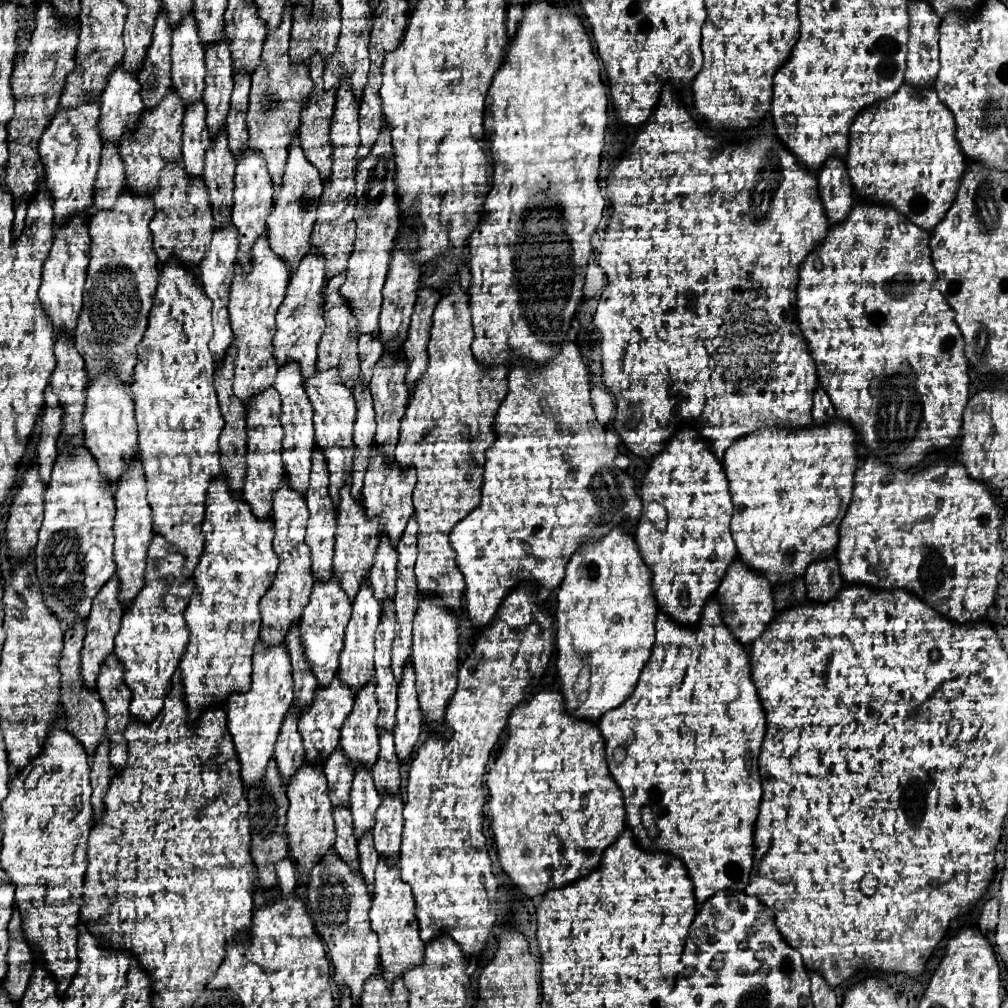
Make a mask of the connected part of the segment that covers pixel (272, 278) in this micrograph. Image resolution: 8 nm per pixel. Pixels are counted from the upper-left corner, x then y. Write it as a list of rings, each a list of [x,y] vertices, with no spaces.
[[[262,236],[252,248],[252,270],[248,274],[242,272],[242,266],[236,264],[236,276],[230,292],[230,324],[232,336],[236,344],[236,368],[234,368],[234,394],[242,400],[242,404],[250,404],[254,396],[272,388],[276,378],[276,362],[272,356],[272,338],[276,332],[276,312],[284,300],[284,292],[288,288],[290,272],[288,264],[274,256],[268,248],[268,238]]]

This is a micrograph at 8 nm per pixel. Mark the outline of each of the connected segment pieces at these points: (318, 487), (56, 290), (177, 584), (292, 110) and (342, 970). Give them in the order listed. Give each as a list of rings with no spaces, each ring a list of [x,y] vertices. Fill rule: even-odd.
[[[314,450],[312,456],[312,474],[310,474],[310,488],[306,494],[306,504],[310,510],[310,520],[306,528],[306,544],[312,550],[312,574],[316,580],[330,580],[332,578],[332,548],[334,548],[334,534],[336,534],[336,512],[332,498],[328,496],[328,470],[320,450]]]
[[[88,214],[78,216],[76,220],[72,220],[72,224],[66,224],[64,228],[56,228],[54,232],[56,238],[54,238],[48,260],[44,262],[42,286],[38,292],[38,298],[44,304],[44,312],[50,318],[54,332],[68,332],[68,336],[74,336],[76,320],[82,310],[82,292],[84,292],[88,252],[90,252],[86,220],[88,220]]]
[[[154,534],[148,550],[146,584],[132,606],[126,608],[122,616],[122,628],[116,636],[114,654],[124,666],[124,682],[132,692],[130,714],[144,724],[152,722],[152,718],[156,718],[162,710],[164,700],[172,688],[172,676],[188,646],[190,632],[184,620],[184,610],[190,602],[194,582],[184,580],[182,564],[184,556],[170,552],[166,540]]]
[[[292,6],[284,10],[282,22],[274,34],[270,34],[262,48],[262,62],[252,74],[252,88],[250,88],[250,106],[246,112],[248,122],[248,148],[254,152],[262,152],[266,158],[268,172],[272,176],[274,186],[282,184],[284,164],[288,158],[288,148],[292,146],[294,136],[300,128],[300,112],[304,104],[312,96],[312,80],[310,70],[306,64],[292,64],[288,56],[288,44],[290,44],[290,30],[292,30]]]
[[[328,854],[310,872],[308,906],[316,932],[326,942],[326,950],[334,966],[332,978],[338,986],[346,986],[350,990],[352,1004],[358,1006],[364,982],[378,972],[378,936],[370,928],[370,896],[362,876],[352,872],[352,868],[342,862],[338,854]]]

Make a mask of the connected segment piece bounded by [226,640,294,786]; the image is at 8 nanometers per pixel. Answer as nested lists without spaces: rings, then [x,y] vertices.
[[[262,640],[254,652],[252,686],[246,694],[232,694],[226,702],[226,726],[232,736],[236,756],[240,762],[240,776],[246,786],[256,786],[264,778],[266,766],[274,756],[274,744],[282,728],[282,720],[292,704],[292,672],[288,650],[284,644],[264,648]]]

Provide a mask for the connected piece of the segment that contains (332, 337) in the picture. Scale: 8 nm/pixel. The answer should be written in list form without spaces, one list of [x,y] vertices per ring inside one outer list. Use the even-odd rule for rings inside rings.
[[[346,274],[334,276],[334,278],[326,284],[326,290],[324,290],[324,320],[326,320],[326,328],[324,328],[320,346],[318,346],[316,370],[318,370],[318,372],[324,372],[324,370],[330,370],[330,368],[338,368],[338,370],[340,370],[340,374],[338,374],[338,376],[340,376],[340,382],[342,382],[346,388],[352,390],[354,384],[356,384],[356,380],[358,380],[360,366],[358,366],[358,354],[356,354],[358,338],[350,338],[350,332],[354,330],[352,312],[350,312],[348,304],[344,302],[344,298],[340,296],[340,286],[342,286],[342,282],[344,282],[344,276],[346,276]]]

